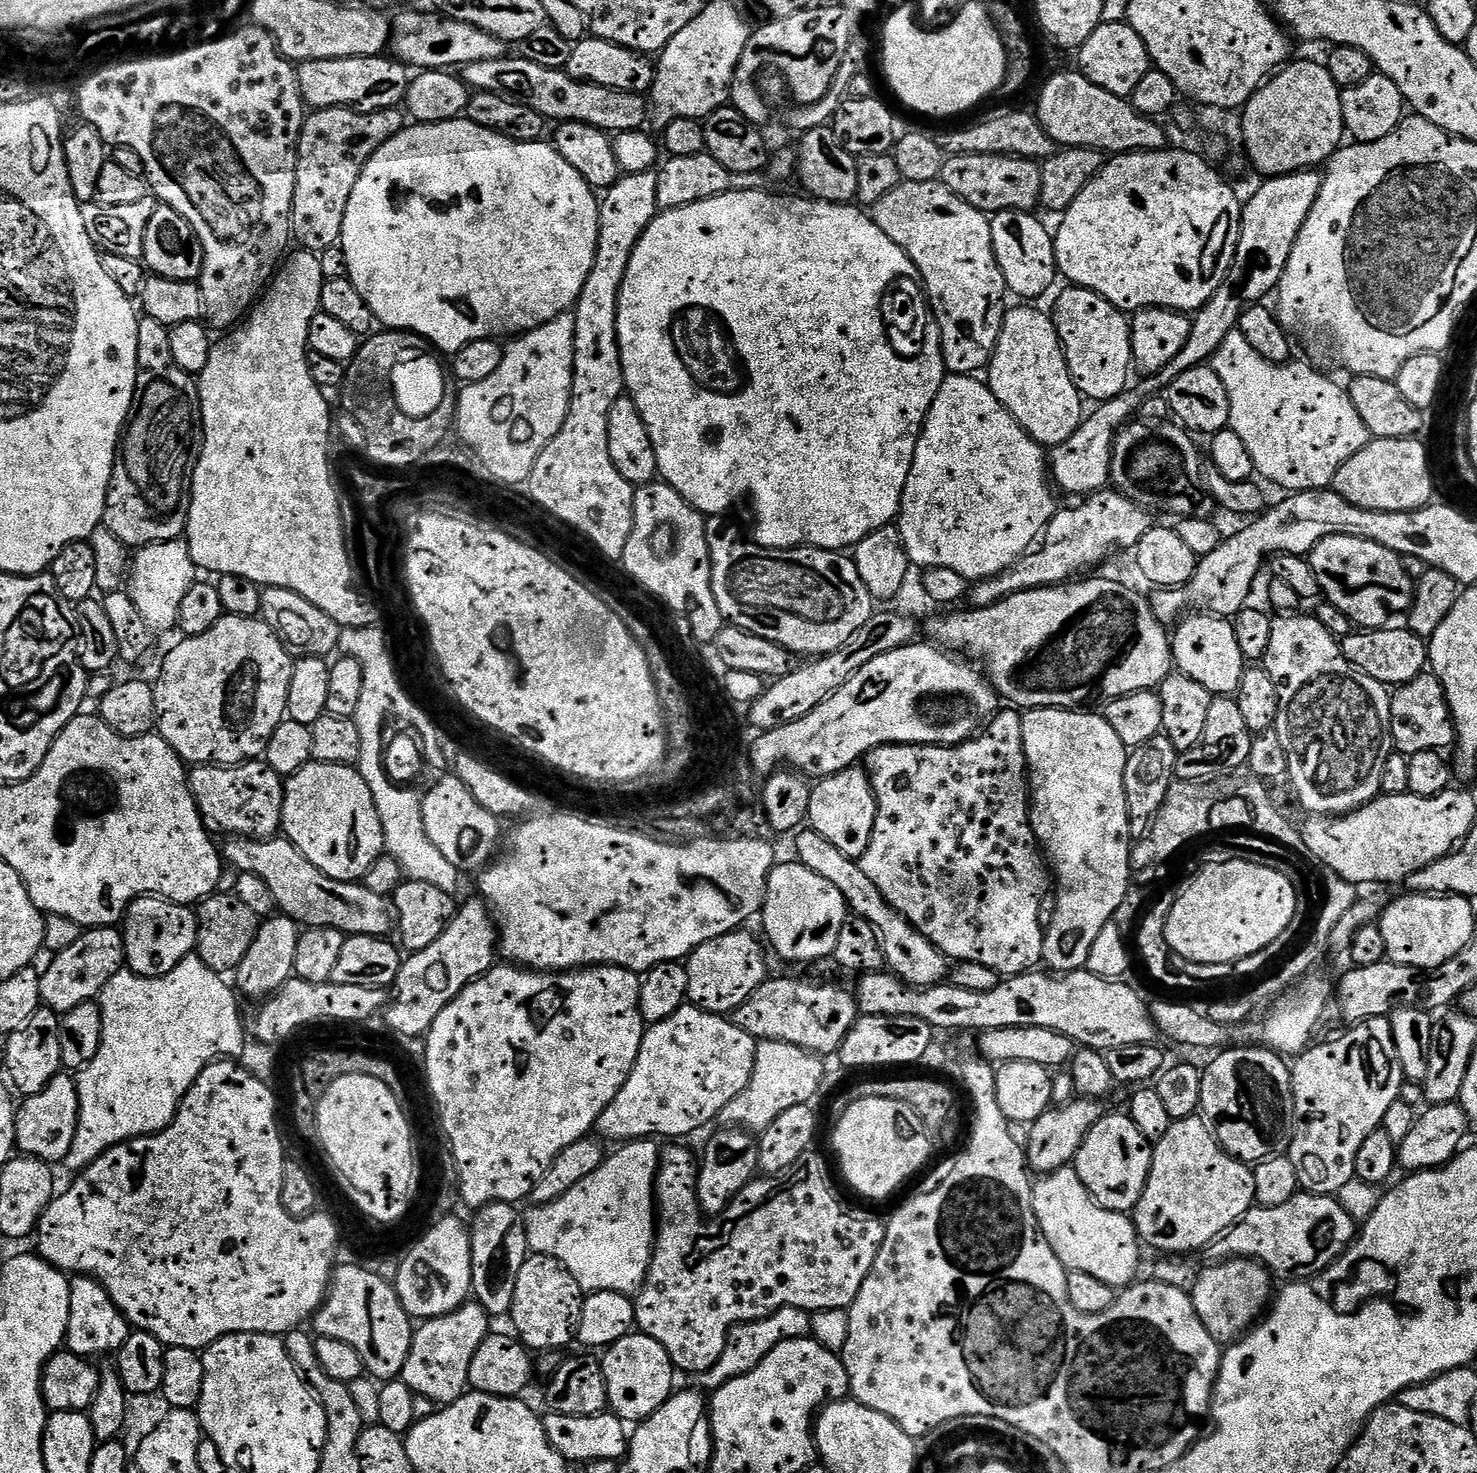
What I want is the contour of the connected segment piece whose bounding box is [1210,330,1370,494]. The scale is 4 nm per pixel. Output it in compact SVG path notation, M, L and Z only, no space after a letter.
M1239 330L1226 334L1226 342L1218 346L1210 361L1214 374L1218 374L1222 386L1226 386L1226 398L1230 398L1228 428L1238 434L1246 450L1250 450L1256 472L1264 475L1270 483L1285 488L1283 491L1288 494L1327 489L1341 466L1358 454L1358 450L1365 448L1370 439L1366 422L1362 422L1358 410L1354 410L1354 402L1350 402L1347 387L1343 383L1335 384L1330 377L1323 376L1308 364L1296 363L1266 362L1266 358L1257 354L1254 346L1242 338Z

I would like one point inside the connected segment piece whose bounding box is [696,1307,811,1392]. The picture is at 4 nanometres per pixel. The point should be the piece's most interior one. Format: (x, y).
(747, 1343)

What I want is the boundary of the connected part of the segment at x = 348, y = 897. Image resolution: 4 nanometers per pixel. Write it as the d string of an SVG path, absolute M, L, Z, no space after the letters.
M233 836L225 839L225 841L225 844L222 844L223 863L227 867L237 868L240 873L258 874L258 878L262 878L262 882L266 882L277 909L304 928L330 926L334 930L343 932L345 937L378 936L384 938L393 931L394 909L389 897L373 894L371 890L364 888L363 883L351 880L335 880L326 874L322 874L322 870L318 870L318 866L314 866L314 862L307 860L288 839L250 840L247 836Z

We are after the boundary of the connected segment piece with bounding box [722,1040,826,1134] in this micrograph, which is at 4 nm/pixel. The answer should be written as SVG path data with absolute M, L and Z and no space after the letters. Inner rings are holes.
M759 1041L754 1058L754 1074L746 1090L742 1090L734 1102L724 1107L723 1123L743 1126L753 1134L764 1132L766 1126L778 1118L778 1114L791 1110L793 1106L814 1101L814 1090L818 1090L818 1082L822 1082L825 1067L825 1061L817 1053L802 1050L790 1042Z

